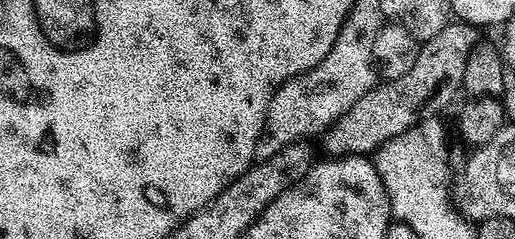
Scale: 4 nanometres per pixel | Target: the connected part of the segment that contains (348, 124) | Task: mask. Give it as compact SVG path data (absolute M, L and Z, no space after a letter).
M460 21L449 22L442 31L435 33L435 37L424 40L419 57L408 73L403 73L403 77L378 82L324 132L323 140L328 154L333 157L368 156L388 139L399 137L412 127L424 124L428 115L443 110L452 101L453 94L462 90L467 57L478 41L478 28Z

